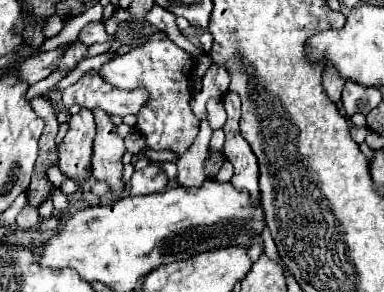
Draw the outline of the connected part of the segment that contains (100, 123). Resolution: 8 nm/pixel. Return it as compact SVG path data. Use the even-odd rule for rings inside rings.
M92 109L96 119L96 137L94 137L94 153L92 153L92 175L96 181L104 181L110 185L110 193L122 195L122 153L126 151L124 139L118 137L110 115L102 109Z

